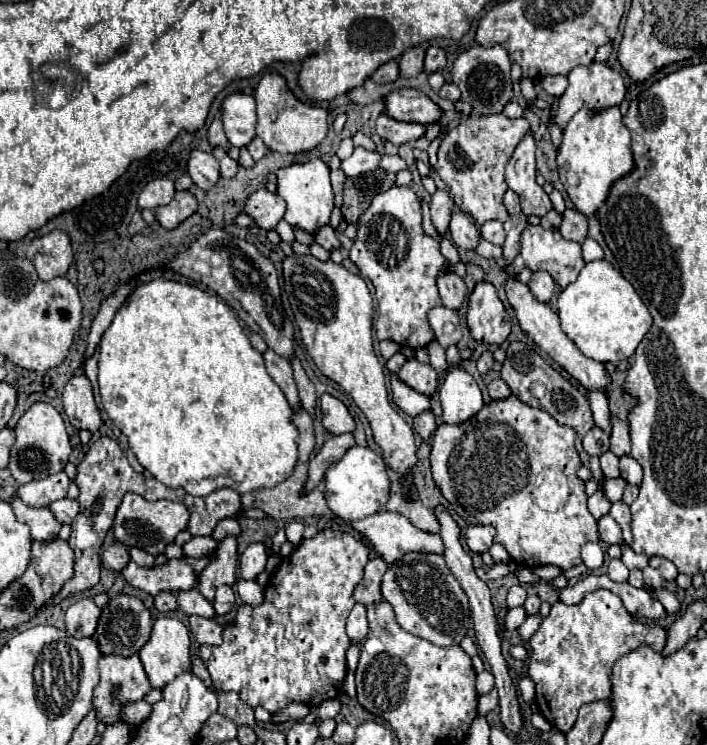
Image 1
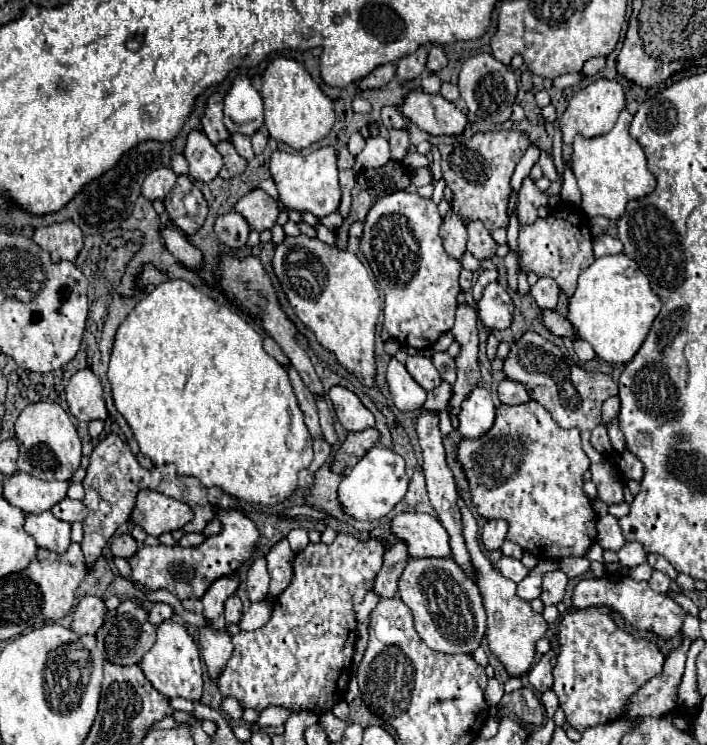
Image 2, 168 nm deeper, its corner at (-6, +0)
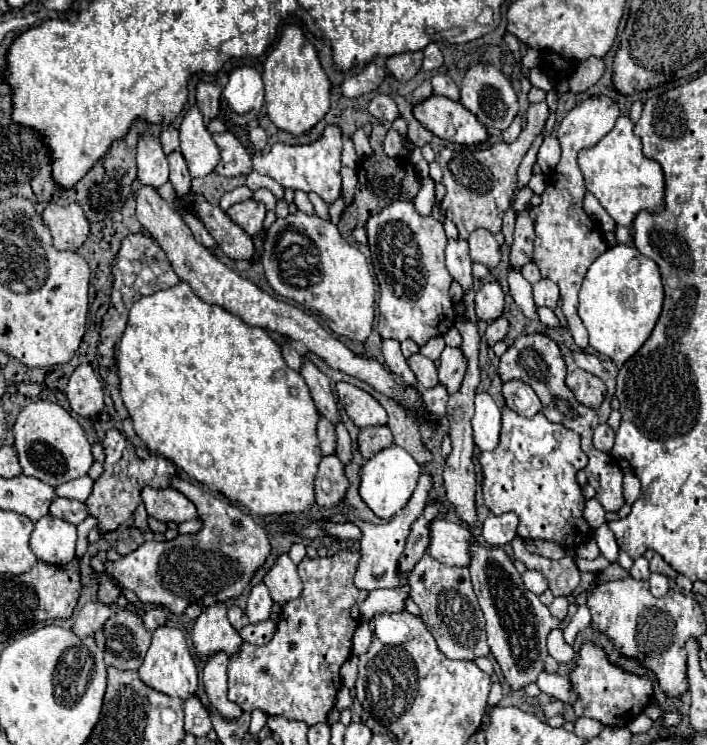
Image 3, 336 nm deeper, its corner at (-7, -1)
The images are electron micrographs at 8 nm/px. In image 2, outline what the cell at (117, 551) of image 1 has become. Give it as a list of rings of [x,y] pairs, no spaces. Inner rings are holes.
[[[129,533],[119,535],[119,537],[113,539],[113,543],[111,543],[111,553],[113,553],[115,557],[125,557],[125,559],[129,559],[129,557],[135,555],[137,549],[139,549],[139,545],[137,545],[137,541],[135,541]]]

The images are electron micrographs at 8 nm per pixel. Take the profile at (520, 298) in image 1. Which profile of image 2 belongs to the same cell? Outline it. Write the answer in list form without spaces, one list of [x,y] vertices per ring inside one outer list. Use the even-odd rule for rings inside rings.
[[[543,311],[543,323],[545,327],[559,335],[559,337],[569,337],[569,339],[575,339],[575,329],[573,325],[569,323],[569,319],[561,317],[557,311]]]

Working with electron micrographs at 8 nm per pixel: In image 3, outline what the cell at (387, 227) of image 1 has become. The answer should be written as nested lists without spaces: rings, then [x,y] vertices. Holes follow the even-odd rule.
[[[398,200],[374,214],[368,224],[368,246],[380,282],[378,332],[384,340],[414,340],[424,346],[434,336],[444,336],[456,322],[456,308],[450,296],[452,276],[444,264],[446,234],[442,222],[420,216],[412,202]]]

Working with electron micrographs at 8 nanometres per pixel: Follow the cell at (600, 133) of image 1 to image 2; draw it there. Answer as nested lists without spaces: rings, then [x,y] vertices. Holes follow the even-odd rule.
[[[623,109],[615,127],[609,133],[593,139],[583,139],[581,135],[575,137],[573,173],[583,195],[581,209],[587,217],[603,215],[617,221],[623,217],[625,207],[631,199],[641,199],[649,195],[657,185],[653,173],[647,169],[647,159],[641,145],[629,135],[631,119],[633,115],[627,109]]]

